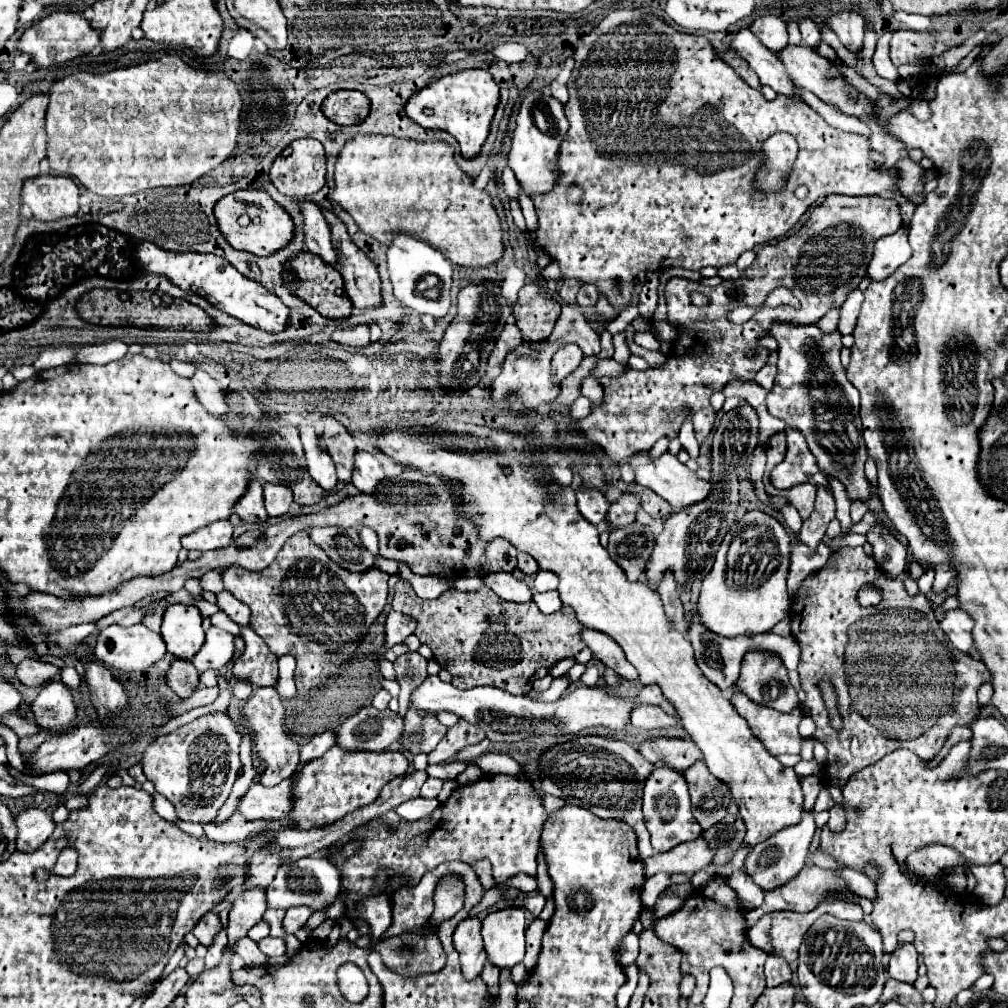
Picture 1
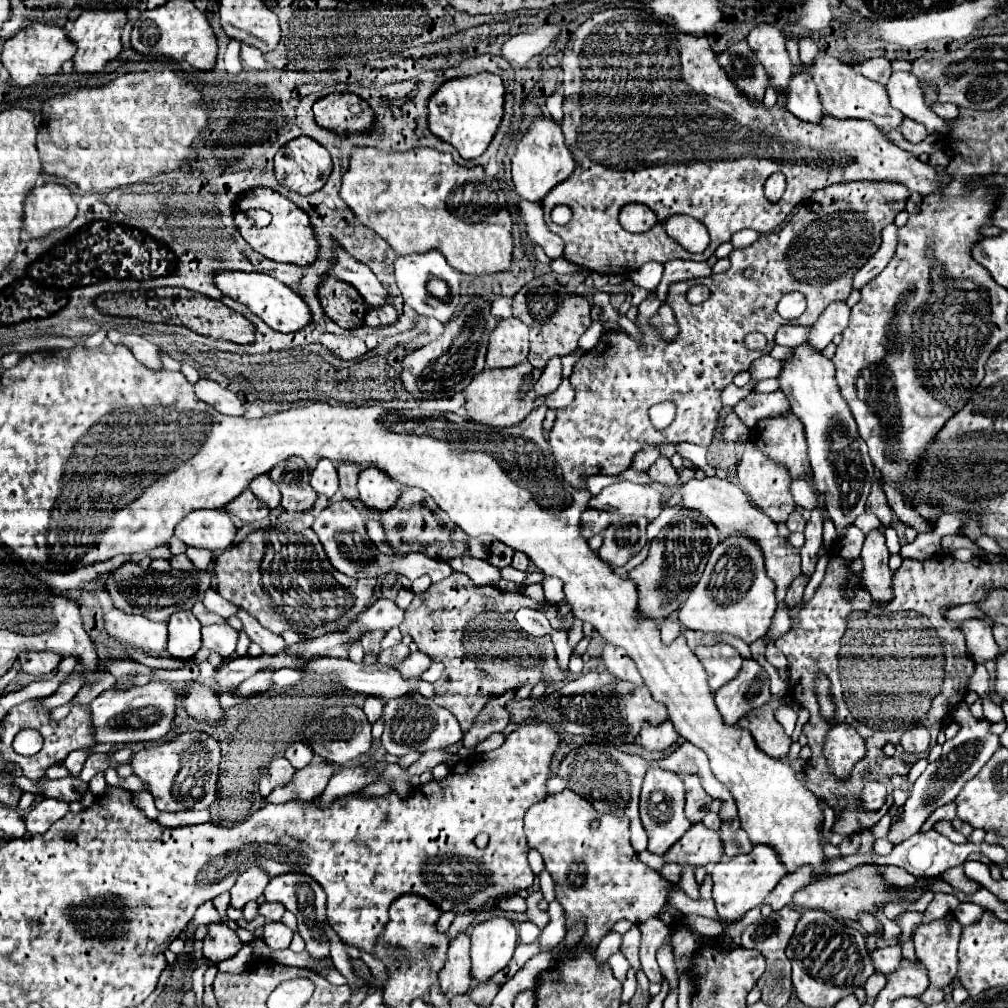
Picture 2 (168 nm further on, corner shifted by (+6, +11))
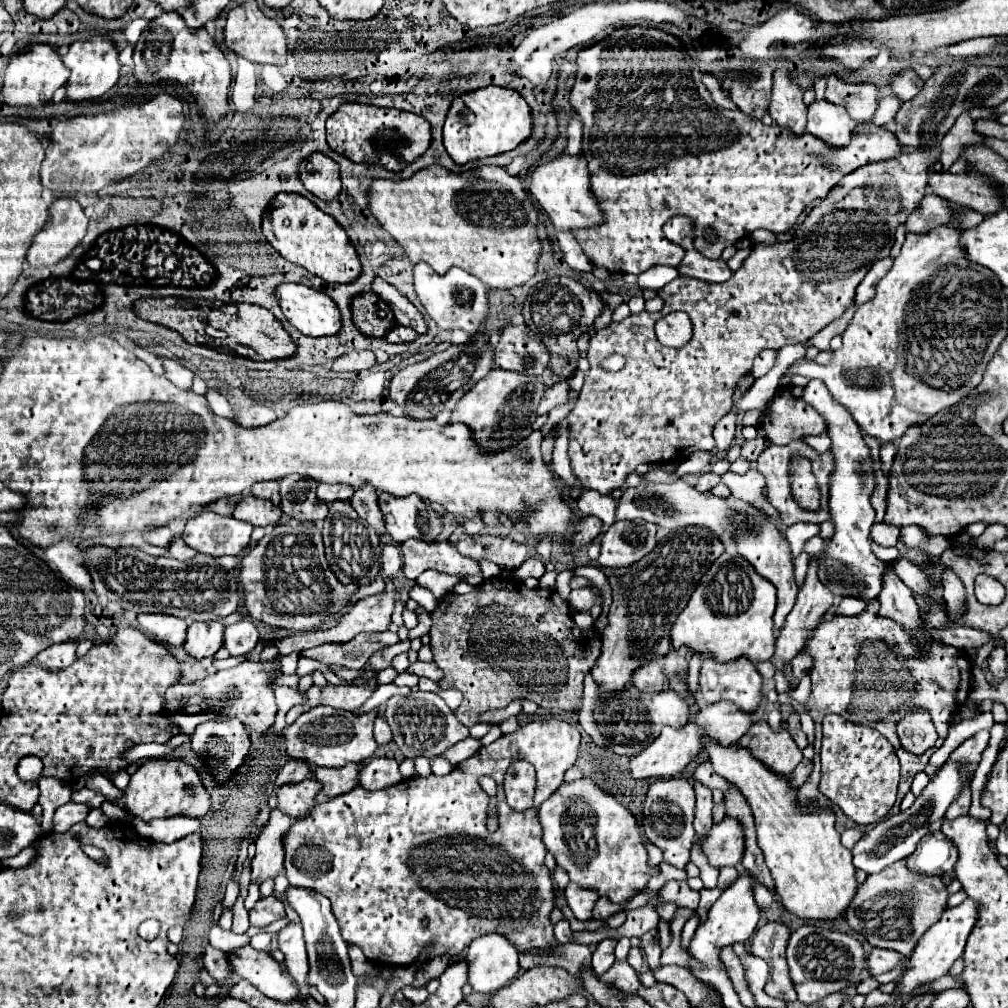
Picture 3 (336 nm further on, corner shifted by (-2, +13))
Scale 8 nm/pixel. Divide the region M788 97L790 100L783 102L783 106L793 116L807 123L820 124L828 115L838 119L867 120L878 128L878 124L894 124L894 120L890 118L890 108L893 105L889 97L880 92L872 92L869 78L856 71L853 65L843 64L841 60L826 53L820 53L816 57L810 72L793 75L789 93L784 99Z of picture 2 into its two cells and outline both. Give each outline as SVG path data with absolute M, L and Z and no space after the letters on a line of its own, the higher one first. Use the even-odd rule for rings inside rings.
M820 53L816 57L810 75L818 87L821 102L828 116L838 119L867 120L876 124L878 128L880 128L878 124L894 124L894 120L890 118L890 108L893 105L889 97L880 92L872 92L869 78L856 71L853 65L843 64L832 55Z
M804 71L802 74L793 75L789 93L784 99L788 97L790 100L783 102L783 106L796 118L815 125L820 124L822 119L825 119L827 112L810 72Z

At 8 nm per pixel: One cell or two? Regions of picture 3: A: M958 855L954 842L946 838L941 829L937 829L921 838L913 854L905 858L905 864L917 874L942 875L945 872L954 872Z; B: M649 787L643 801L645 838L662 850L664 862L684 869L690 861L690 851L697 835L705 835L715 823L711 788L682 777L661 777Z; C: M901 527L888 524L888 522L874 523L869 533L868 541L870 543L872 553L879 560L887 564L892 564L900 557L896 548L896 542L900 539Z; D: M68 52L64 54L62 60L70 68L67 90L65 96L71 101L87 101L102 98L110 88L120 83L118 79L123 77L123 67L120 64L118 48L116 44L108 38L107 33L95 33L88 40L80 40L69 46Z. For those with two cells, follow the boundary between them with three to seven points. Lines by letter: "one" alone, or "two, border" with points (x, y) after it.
A: one
B: two, border (692, 781), (694, 793), (692, 825), (697, 834)
C: two, border (869, 534), (880, 545), (895, 546)
D: one

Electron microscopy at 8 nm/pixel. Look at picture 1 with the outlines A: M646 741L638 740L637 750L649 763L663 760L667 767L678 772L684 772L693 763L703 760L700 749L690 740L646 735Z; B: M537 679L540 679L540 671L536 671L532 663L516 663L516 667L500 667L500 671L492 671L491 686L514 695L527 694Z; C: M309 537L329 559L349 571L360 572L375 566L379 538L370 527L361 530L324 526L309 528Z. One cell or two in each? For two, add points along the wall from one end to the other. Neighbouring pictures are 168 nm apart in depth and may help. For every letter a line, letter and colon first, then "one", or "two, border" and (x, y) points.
A: one
B: one
C: two, border (359, 530), (358, 535), (363, 546), (375, 555)

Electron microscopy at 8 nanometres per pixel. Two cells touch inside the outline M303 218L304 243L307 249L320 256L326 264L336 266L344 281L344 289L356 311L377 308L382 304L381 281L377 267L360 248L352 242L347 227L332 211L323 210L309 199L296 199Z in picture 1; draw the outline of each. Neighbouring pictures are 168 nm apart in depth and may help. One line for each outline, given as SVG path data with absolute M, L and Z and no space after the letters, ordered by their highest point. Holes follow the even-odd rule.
M296 199L303 218L304 243L307 249L320 256L326 264L336 266L337 255L333 249L330 227L323 215L323 209L309 199Z
M323 210L323 215L330 227L333 249L337 255L336 269L343 277L344 289L352 301L353 308L361 311L379 307L382 304L381 281L375 263L352 242L346 225L339 217L329 210Z

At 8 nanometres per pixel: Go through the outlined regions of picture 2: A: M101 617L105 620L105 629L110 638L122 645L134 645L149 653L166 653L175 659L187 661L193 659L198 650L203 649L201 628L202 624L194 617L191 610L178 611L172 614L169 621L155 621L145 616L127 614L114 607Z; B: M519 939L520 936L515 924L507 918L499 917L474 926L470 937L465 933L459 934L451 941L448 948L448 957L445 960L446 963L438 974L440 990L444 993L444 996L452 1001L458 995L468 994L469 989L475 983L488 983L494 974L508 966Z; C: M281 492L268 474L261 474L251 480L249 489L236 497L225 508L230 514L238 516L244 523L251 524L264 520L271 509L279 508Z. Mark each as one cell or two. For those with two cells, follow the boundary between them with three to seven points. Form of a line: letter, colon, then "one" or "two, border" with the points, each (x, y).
A: two, border (167, 622), (167, 637), (166, 652)
B: two, border (470, 937), (469, 973), (474, 983)
C: two, border (249, 488), (260, 499), (270, 509)

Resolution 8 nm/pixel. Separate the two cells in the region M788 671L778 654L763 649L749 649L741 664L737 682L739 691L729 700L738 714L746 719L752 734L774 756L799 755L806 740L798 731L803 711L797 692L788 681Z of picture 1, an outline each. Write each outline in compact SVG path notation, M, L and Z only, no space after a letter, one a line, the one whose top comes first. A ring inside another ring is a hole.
M749 649L743 657L737 687L749 699L753 699L760 705L770 706L771 709L782 713L790 713L801 706L801 701L788 681L788 671L778 654L763 649Z
M736 691L729 701L736 707L738 714L746 719L752 734L771 755L800 754L806 740L798 731L803 718L800 707L790 713L782 713L756 703L742 691Z

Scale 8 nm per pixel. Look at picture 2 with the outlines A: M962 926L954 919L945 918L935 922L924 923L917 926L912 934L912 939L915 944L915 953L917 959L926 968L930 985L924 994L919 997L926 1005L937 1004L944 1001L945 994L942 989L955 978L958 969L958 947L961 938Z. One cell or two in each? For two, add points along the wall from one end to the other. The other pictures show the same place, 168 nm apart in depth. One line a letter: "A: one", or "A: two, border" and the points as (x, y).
A: one

